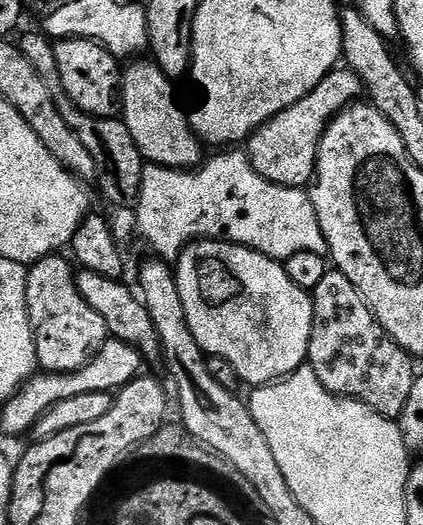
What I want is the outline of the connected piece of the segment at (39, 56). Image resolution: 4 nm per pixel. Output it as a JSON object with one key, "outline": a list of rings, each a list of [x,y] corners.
{"outline":[[[42,32],[27,34],[23,39],[18,39],[17,45],[25,56],[29,56],[29,64],[37,68],[37,72],[49,84],[49,92],[53,92],[53,100],[57,100],[57,108],[61,116],[81,136],[81,144],[93,152],[93,160],[97,164],[97,183],[103,189],[103,194],[115,206],[134,207],[139,200],[141,192],[141,176],[145,159],[142,152],[137,148],[133,136],[129,136],[129,128],[119,118],[95,118],[92,114],[86,114],[72,102],[70,96],[65,92],[65,88],[59,79],[57,72],[57,56],[52,39]]]}

